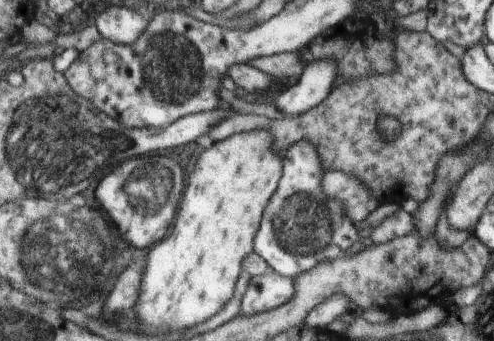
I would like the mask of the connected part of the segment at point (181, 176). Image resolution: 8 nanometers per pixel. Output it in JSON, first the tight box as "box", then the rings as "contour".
{"box":[95,155,186,249],"contour":[[[148,155],[129,159],[96,187],[95,197],[116,225],[120,236],[136,249],[154,249],[170,235],[186,189],[186,169],[174,157]]]}

